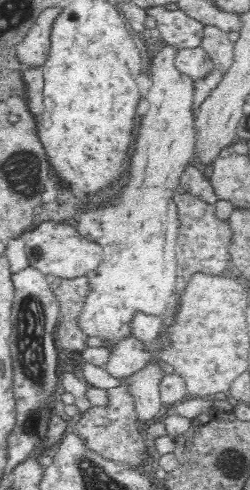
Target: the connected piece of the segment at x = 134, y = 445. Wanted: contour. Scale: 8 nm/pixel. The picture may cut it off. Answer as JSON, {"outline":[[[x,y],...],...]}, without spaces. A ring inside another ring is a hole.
{"outline":[[[116,386],[107,389],[111,403],[109,407],[91,406],[82,416],[75,431],[81,434],[81,438],[87,440],[87,446],[101,454],[108,460],[123,463],[129,468],[137,469],[147,461],[147,456],[152,451],[150,439],[143,438],[137,431],[136,411],[131,394],[123,386]]]}

